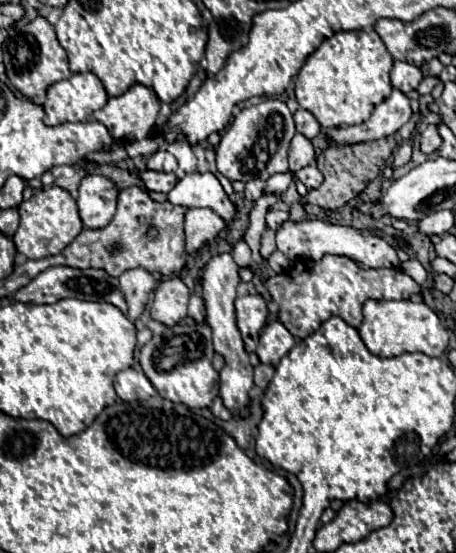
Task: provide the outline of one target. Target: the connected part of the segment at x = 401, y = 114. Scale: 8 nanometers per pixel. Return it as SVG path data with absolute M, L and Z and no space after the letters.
M392 89L390 97L386 97L380 105L376 105L368 121L364 121L362 125L328 129L326 139L338 147L376 141L376 139L394 135L410 119L410 115L412 115L410 99L398 89Z

